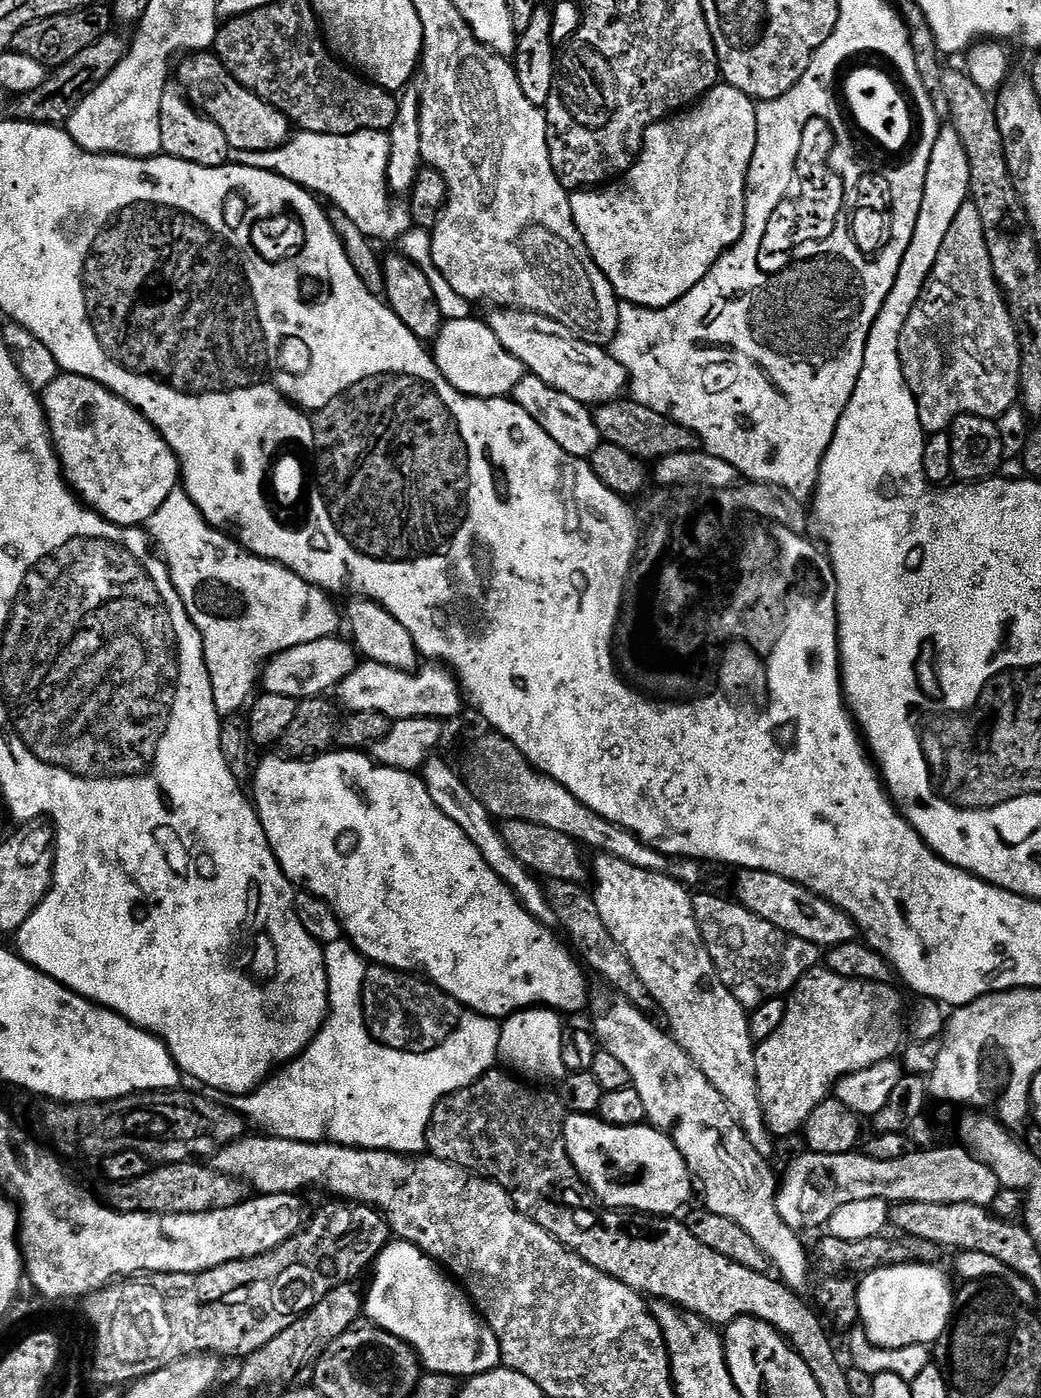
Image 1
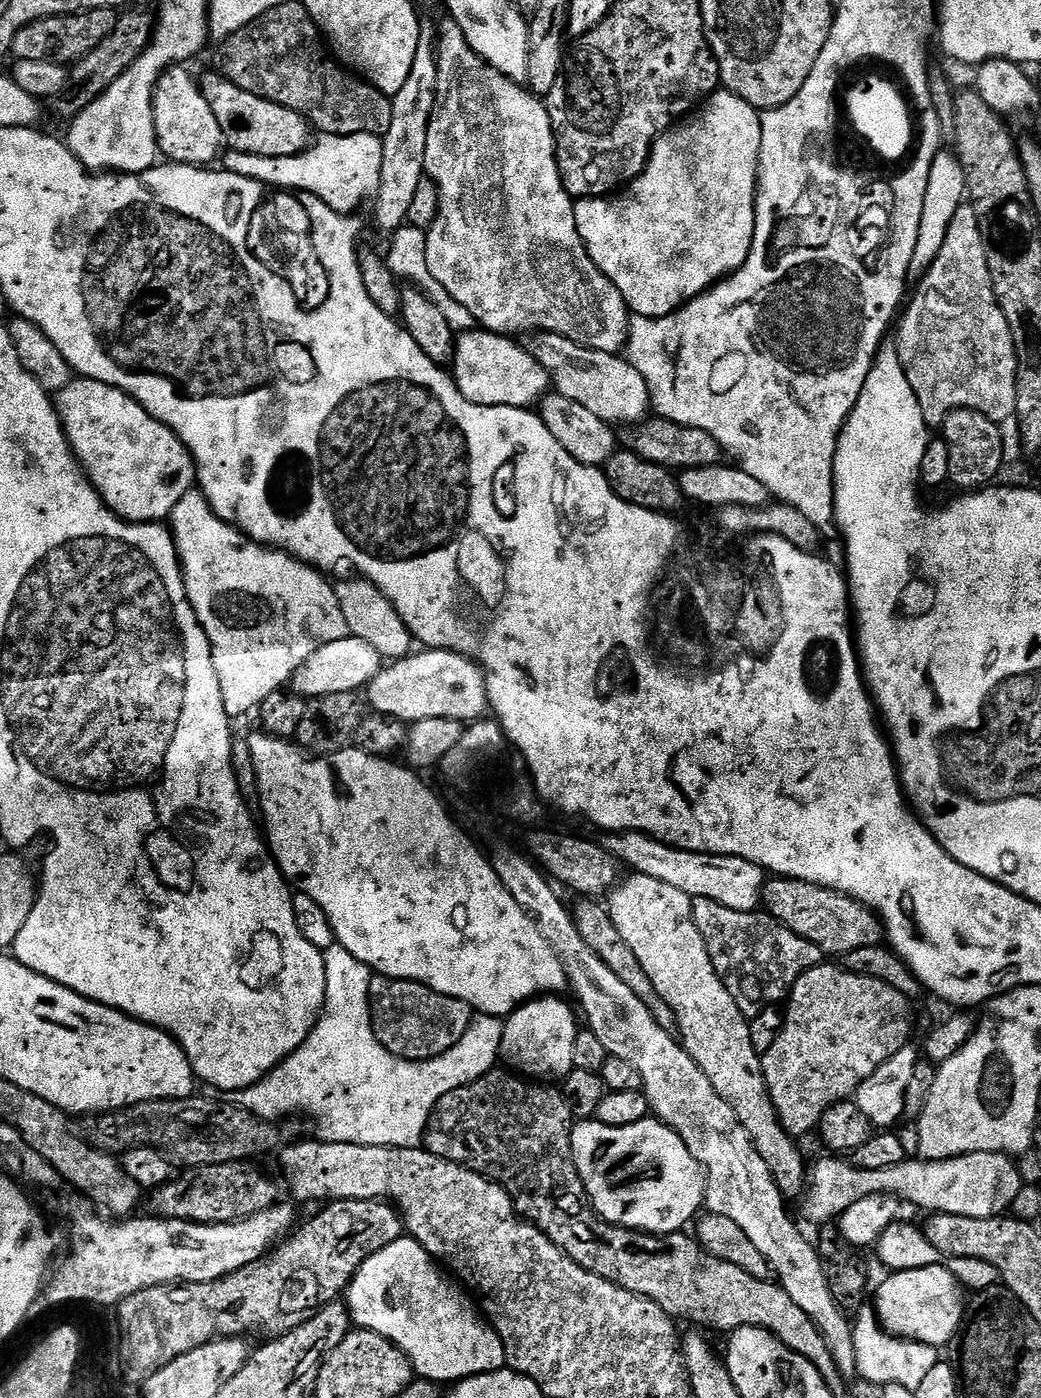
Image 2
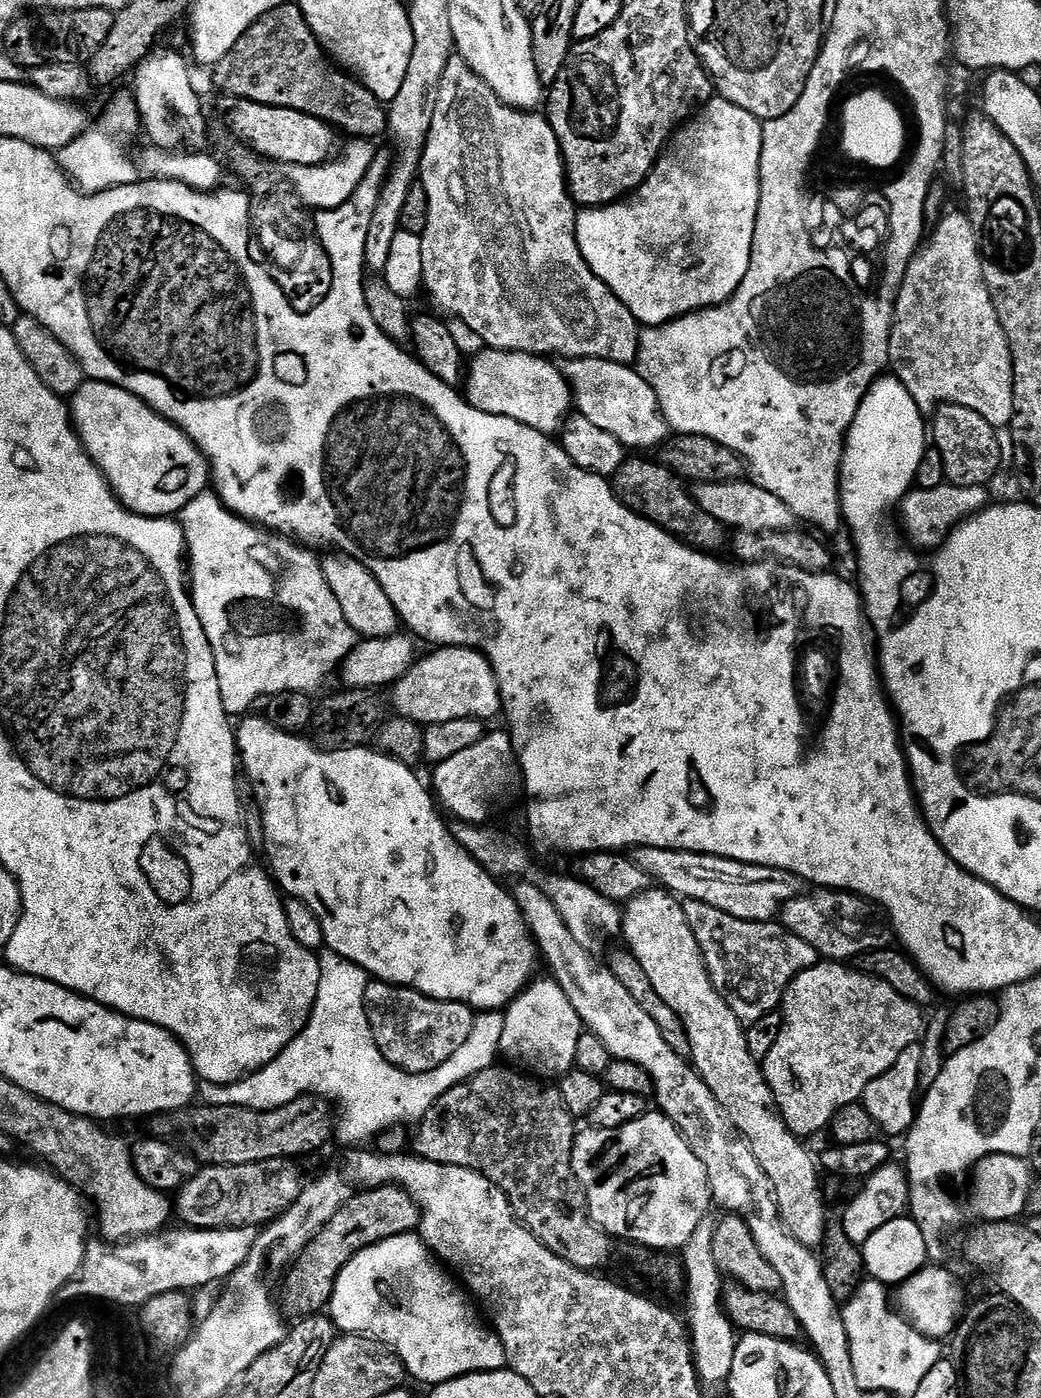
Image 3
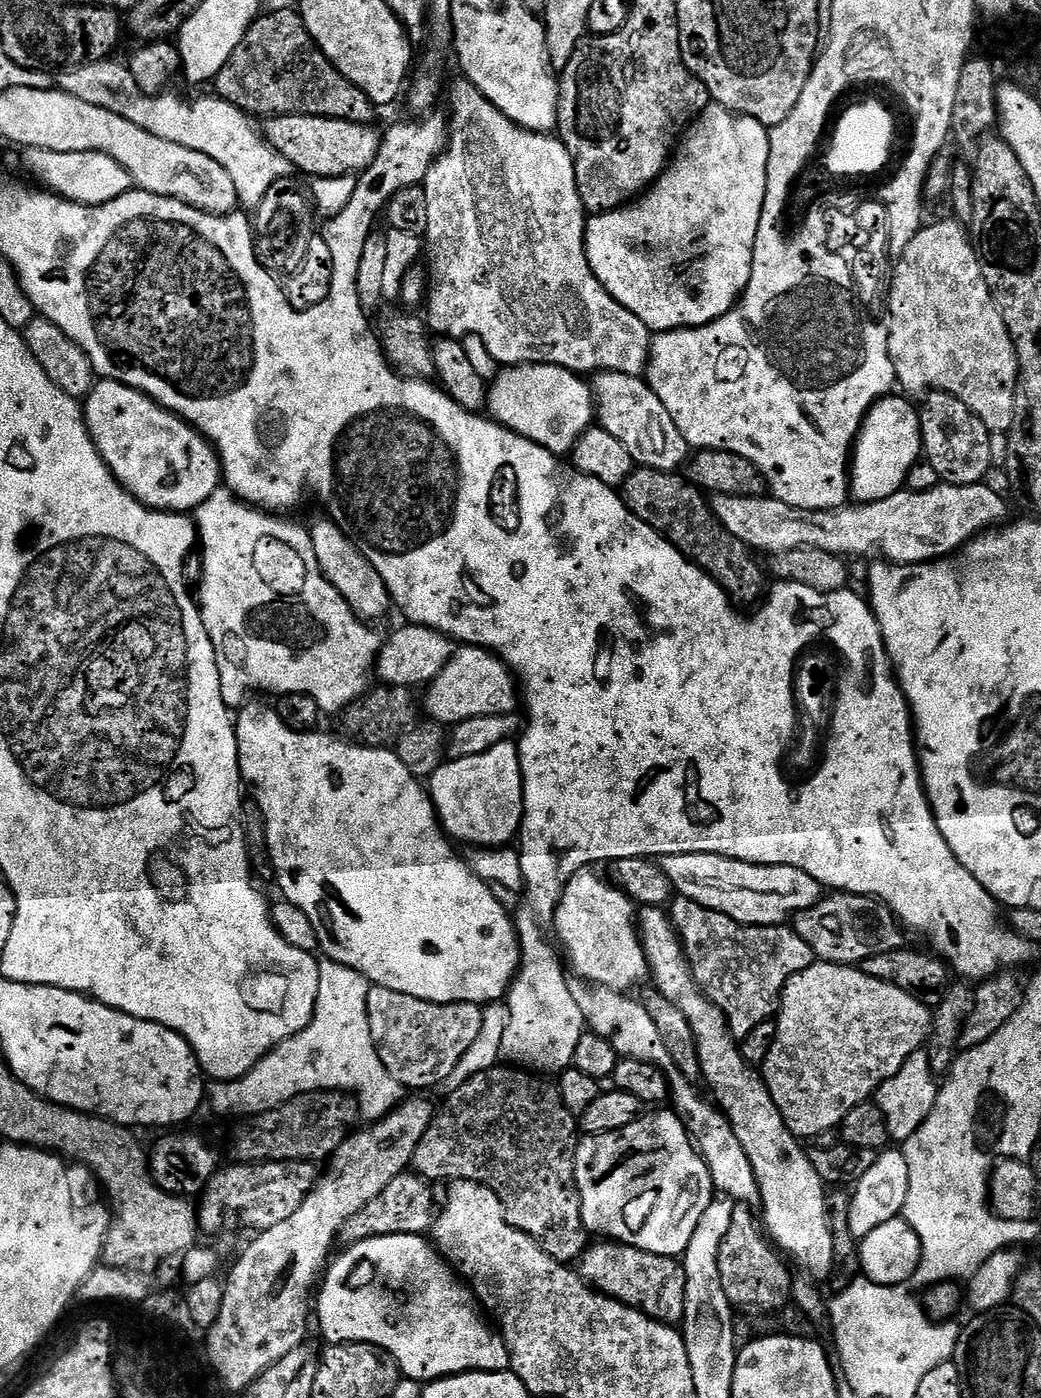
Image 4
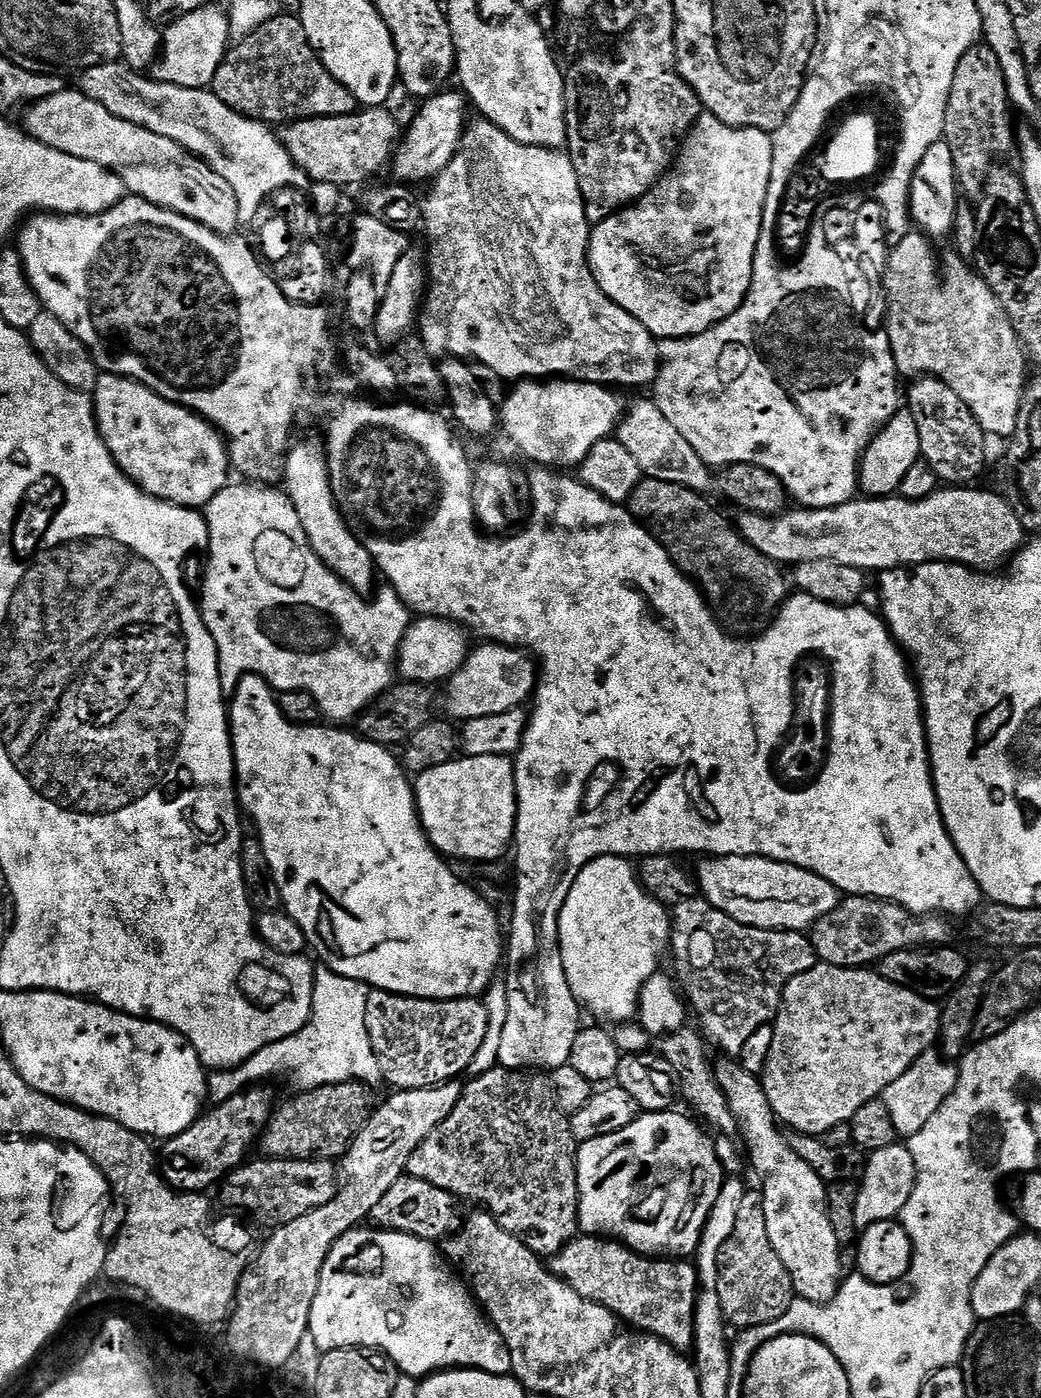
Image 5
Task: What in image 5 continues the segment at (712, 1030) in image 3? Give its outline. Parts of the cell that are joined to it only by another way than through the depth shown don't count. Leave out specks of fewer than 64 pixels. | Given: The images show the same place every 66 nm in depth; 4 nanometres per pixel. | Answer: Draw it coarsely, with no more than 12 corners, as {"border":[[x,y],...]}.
{"border":[[760,1076],[716,1081],[764,1179],[766,1234],[797,1297],[842,1283],[824,1180],[794,1154]]}

